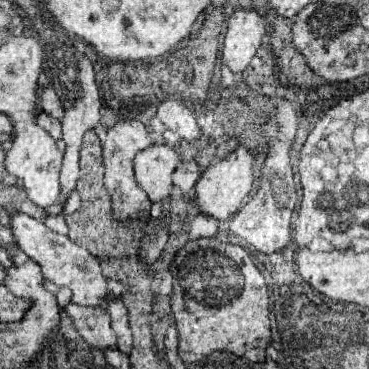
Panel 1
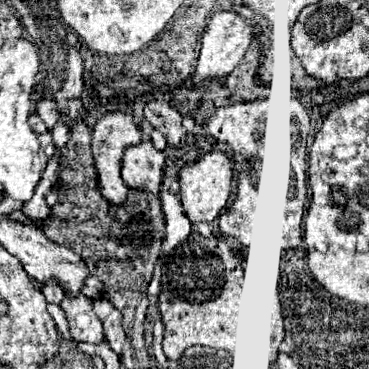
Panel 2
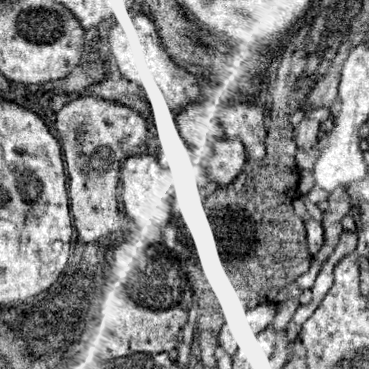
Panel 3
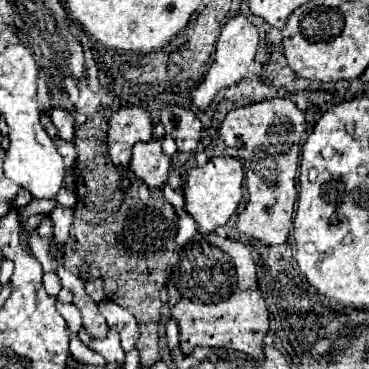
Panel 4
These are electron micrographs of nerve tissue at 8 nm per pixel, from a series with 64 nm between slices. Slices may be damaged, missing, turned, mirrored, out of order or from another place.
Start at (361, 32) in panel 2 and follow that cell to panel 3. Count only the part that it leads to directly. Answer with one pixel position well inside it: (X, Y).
(28, 37)

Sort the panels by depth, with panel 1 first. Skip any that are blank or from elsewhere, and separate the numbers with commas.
1, 2, 4, 3

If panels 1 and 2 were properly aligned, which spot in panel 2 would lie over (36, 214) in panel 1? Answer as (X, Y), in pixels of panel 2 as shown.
(12, 211)

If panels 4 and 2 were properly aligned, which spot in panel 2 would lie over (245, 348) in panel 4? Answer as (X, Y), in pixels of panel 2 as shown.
(228, 346)

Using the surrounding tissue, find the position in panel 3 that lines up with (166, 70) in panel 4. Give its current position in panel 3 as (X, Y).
(212, 64)

